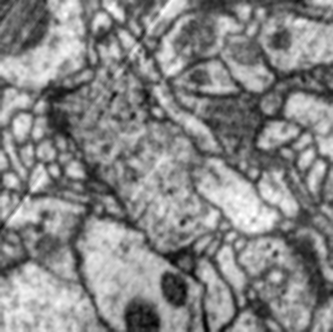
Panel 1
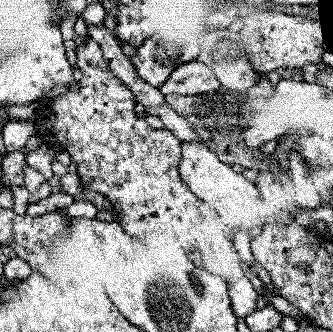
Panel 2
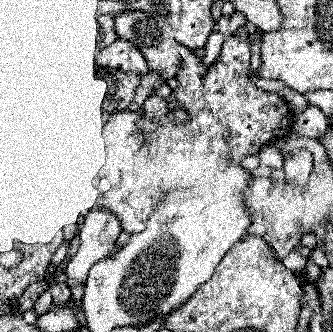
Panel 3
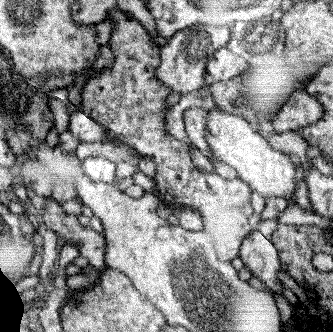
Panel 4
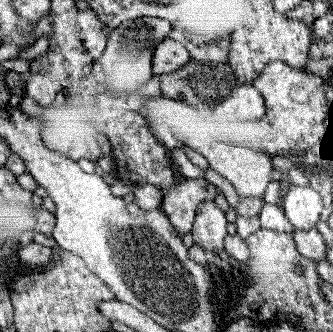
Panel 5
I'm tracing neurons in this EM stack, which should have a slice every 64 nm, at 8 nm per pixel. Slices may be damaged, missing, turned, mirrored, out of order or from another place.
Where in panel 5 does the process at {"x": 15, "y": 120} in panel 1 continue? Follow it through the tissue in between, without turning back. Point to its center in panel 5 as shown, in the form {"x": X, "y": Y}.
{"x": 42, "y": 87}

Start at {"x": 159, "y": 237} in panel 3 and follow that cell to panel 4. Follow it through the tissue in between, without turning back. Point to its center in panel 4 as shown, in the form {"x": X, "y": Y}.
{"x": 178, "y": 271}

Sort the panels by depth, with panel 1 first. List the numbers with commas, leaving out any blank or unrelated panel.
1, 2, 3, 4, 5

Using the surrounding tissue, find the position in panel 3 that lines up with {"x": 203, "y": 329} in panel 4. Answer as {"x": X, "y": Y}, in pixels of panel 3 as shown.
{"x": 162, "y": 298}

